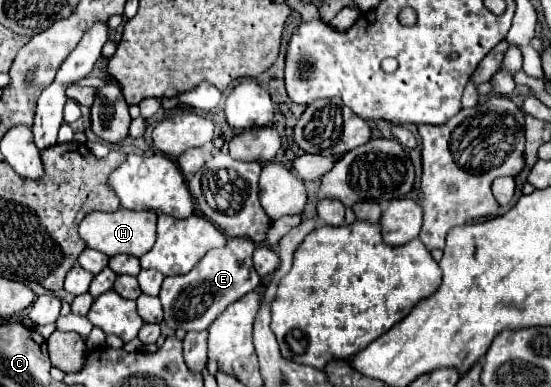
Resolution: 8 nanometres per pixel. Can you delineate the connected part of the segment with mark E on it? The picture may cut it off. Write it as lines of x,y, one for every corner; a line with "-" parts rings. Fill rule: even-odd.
229,238
225,246
213,248
189,274
171,276
163,280
159,298
163,304
163,322
171,328
183,328
185,332
201,332
211,326
211,322
235,300
253,292
261,278
255,276
251,254
255,244
247,238

